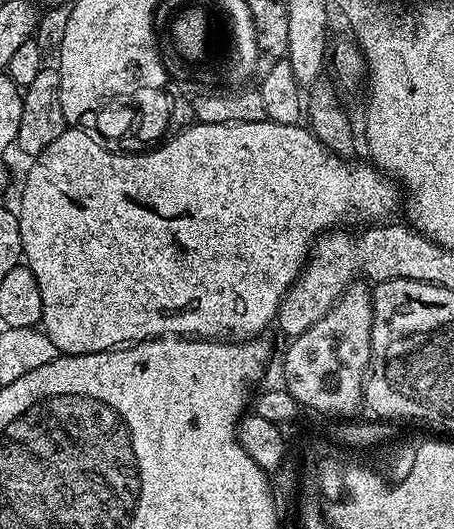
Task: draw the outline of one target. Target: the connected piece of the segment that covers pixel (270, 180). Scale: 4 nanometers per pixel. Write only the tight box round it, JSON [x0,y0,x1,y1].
[18,119,398,354]

